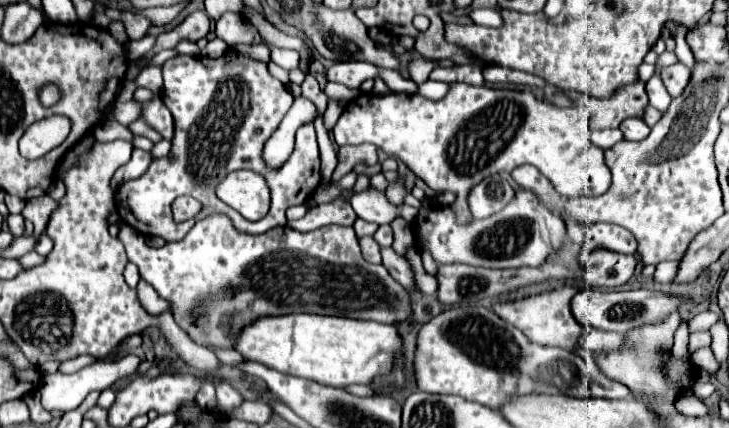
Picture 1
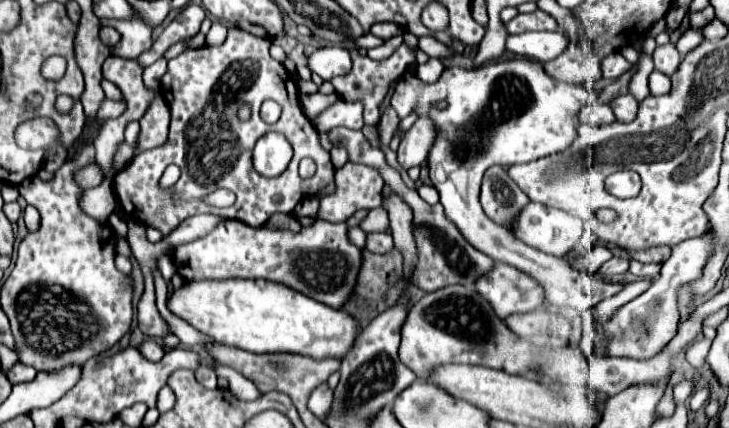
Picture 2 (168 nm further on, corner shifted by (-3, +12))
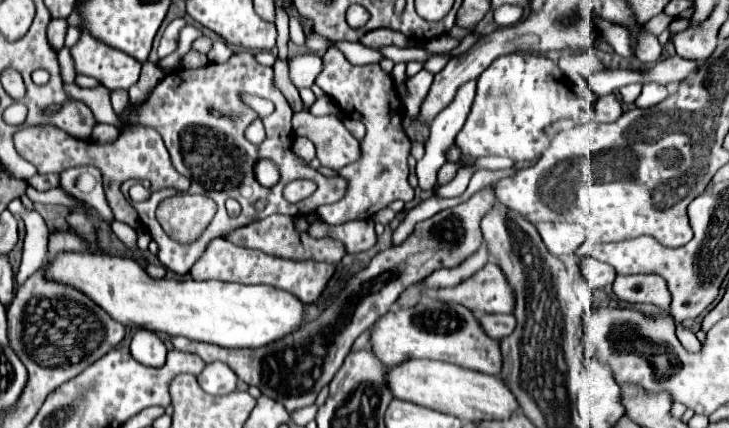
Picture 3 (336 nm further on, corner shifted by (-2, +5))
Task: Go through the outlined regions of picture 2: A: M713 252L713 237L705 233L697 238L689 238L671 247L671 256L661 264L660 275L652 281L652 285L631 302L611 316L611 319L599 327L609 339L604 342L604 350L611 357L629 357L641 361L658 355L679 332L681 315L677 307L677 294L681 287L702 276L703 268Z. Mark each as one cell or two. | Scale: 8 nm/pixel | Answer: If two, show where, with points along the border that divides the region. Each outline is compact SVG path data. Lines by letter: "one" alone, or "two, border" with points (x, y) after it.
A: one

